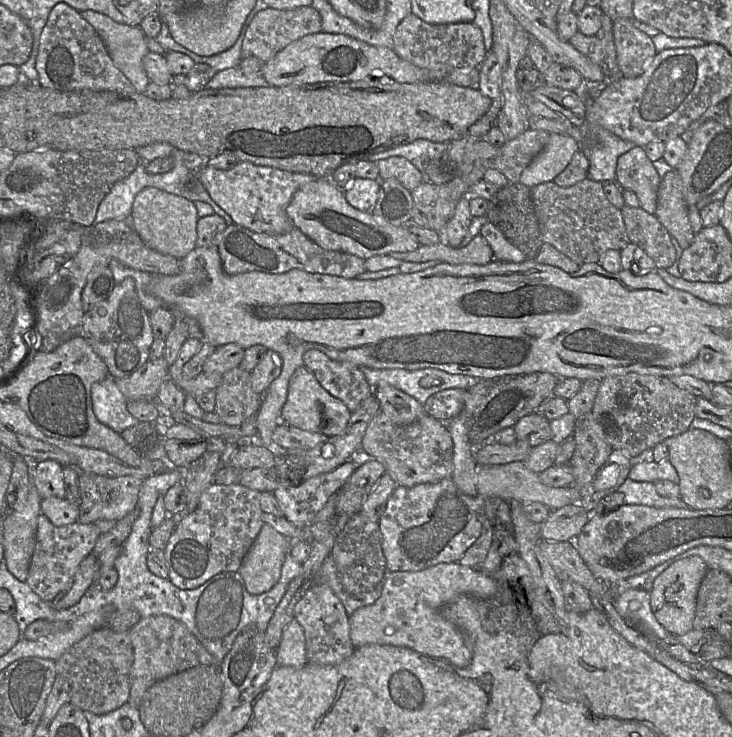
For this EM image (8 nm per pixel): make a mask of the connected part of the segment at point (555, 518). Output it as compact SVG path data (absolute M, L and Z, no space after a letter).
M579 503L554 510L541 524L541 534L550 542L574 542L587 524L591 513Z

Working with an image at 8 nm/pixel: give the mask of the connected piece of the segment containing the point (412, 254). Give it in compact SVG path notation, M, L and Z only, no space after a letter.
M477 234L464 247L451 247L446 243L438 243L431 246L420 245L414 251L393 252L389 255L402 262L440 261L455 265L484 265L494 259L490 245L481 234Z

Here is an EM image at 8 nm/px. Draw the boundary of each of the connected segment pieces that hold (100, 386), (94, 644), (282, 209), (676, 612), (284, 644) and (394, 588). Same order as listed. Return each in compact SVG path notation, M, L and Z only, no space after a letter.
M111 375L92 385L91 396L97 418L119 434L138 422L128 411L127 399Z
M102 627L69 648L55 664L56 673L65 676L71 687L70 703L82 711L107 714L125 703L130 693L129 673L133 647L128 631L116 632Z
M248 161L239 162L228 170L205 165L194 173L210 197L231 216L234 223L269 235L285 234L297 228L287 215L286 209L298 189L320 178L306 173L260 166Z
M690 556L674 561L655 578L650 592L651 609L670 634L681 636L694 629L697 592L708 569L700 556Z
M292 620L284 629L279 646L276 649L278 666L301 668L308 663L304 630Z
M440 563L417 572L389 572L384 580L380 597L371 605L363 606L349 615L350 639L355 648L366 645L391 645L409 648L419 654L441 659L455 667L467 667L472 660L472 648L467 637L440 614L445 603L459 595L488 601L500 593L497 581L480 568L462 566L459 563Z

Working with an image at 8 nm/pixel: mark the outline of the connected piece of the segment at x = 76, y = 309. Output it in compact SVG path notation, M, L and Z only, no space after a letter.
M68 221L72 225L69 230L77 230L81 234L82 245L72 259L63 264L59 270L33 288L35 305L38 311L37 330L40 335L40 349L45 352L54 351L67 340L81 334L84 318L82 291L87 283L91 270L97 265L108 265L116 259L132 269L152 274L175 275L180 272L180 259L162 254L148 247L139 234L130 231L116 236L101 235L92 226L81 226Z

